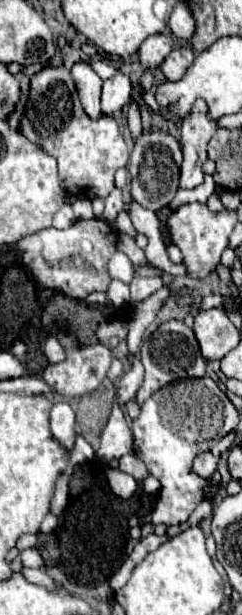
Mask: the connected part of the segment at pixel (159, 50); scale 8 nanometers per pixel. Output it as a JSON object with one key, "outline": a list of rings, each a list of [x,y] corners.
{"outline":[[[157,33],[157,35],[151,35],[147,37],[143,43],[141,43],[141,49],[139,49],[139,59],[145,67],[159,67],[163,63],[163,59],[169,55],[173,47],[173,41],[171,37],[163,35],[163,33]]]}

